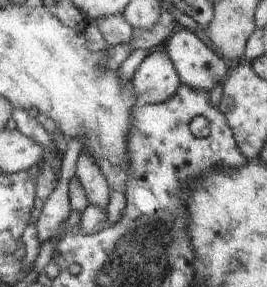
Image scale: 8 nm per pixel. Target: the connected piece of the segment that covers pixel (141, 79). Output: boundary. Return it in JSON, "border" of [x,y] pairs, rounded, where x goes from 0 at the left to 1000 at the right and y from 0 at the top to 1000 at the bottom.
{"border":[[[573,174],[524,226],[494,279],[532,366],[588,366],[633,352],[685,289],[644,206],[618,174]]]}

